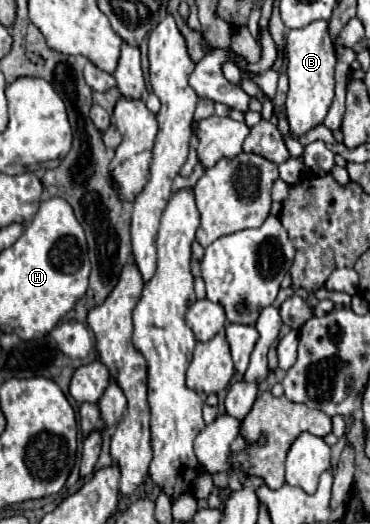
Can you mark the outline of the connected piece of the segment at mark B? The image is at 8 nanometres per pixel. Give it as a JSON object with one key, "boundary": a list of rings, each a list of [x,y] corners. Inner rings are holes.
{"boundary":[[[318,20],[300,30],[290,30],[286,36],[288,46],[288,78],[290,90],[286,98],[286,116],[290,124],[290,136],[300,138],[310,128],[324,122],[334,98],[334,68],[336,56],[332,48],[332,38],[328,34],[328,22]]]}

